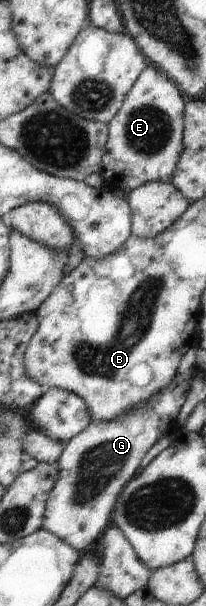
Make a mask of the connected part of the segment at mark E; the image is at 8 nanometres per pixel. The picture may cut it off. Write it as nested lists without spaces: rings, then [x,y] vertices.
[[[148,63],[126,95],[122,108],[108,124],[107,143],[101,158],[101,176],[104,180],[107,182],[111,177],[120,178],[128,192],[149,182],[172,183],[172,176],[183,151],[183,111],[186,103],[187,97],[181,89],[167,75]]]

